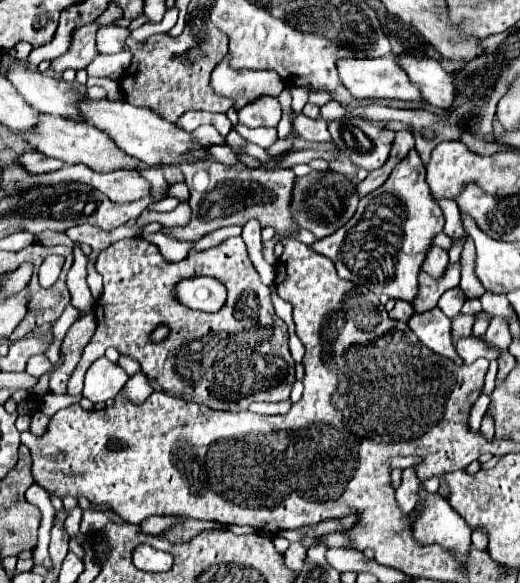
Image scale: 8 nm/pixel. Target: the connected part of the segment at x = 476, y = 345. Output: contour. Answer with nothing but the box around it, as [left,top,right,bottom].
[456,336,498,364]

